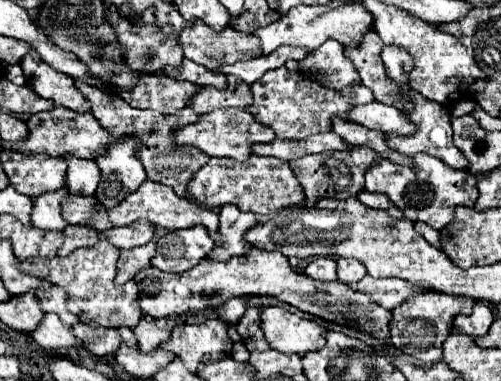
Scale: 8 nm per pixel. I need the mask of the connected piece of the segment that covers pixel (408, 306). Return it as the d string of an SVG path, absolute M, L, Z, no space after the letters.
M424 291L414 293L414 297L400 303L396 309L392 309L390 319L390 343L400 349L402 353L430 365L442 359L442 343L450 331L452 319L460 313L470 315L474 301L466 295L446 295L438 291Z

